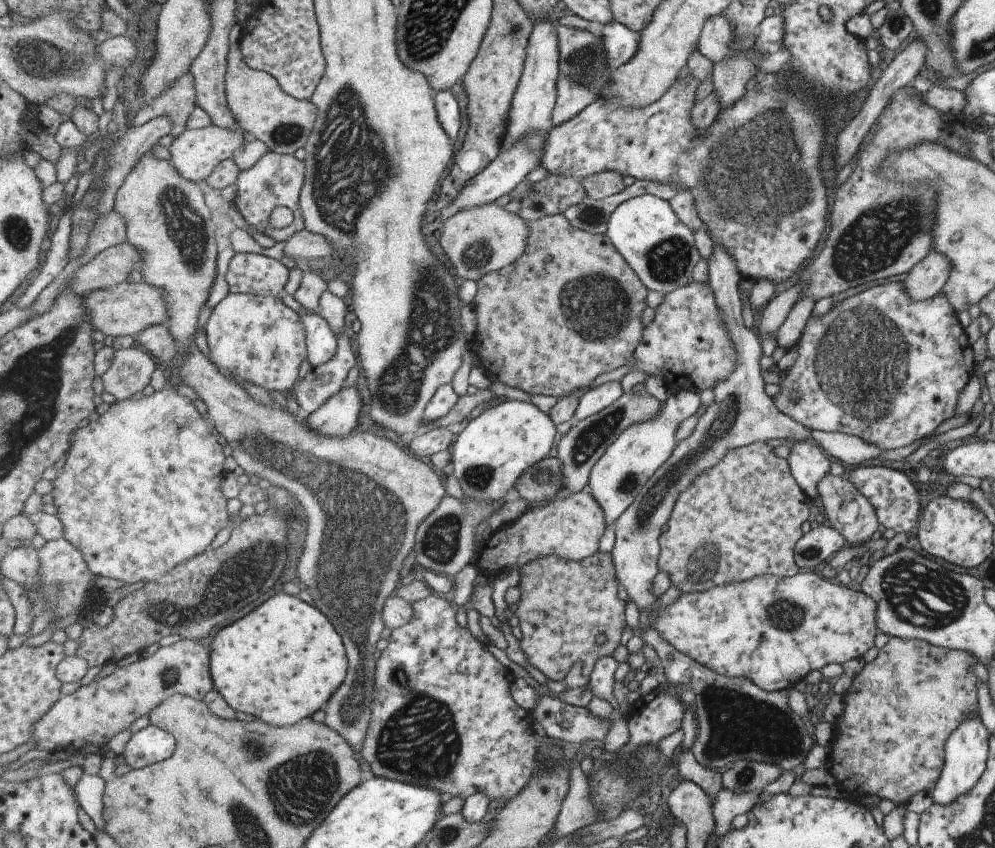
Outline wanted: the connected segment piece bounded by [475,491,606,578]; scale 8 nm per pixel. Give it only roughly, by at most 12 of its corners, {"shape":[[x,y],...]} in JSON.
{"shape":[[590,493],[531,508],[475,556],[483,577],[597,552]]}

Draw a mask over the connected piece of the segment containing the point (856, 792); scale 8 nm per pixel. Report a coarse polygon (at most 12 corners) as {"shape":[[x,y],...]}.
{"shape":[[889,637],[852,676],[829,772],[929,793],[978,714],[976,660]]}

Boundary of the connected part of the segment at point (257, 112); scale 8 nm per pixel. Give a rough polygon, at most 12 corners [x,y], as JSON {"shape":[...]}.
{"shape":[[245,24],[230,34],[226,97],[270,150],[305,148],[318,108],[249,66]]}

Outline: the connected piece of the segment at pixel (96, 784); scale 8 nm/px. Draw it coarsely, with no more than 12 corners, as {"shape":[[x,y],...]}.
{"shape":[[82,771],[73,790],[97,829],[104,818],[106,784]]}

